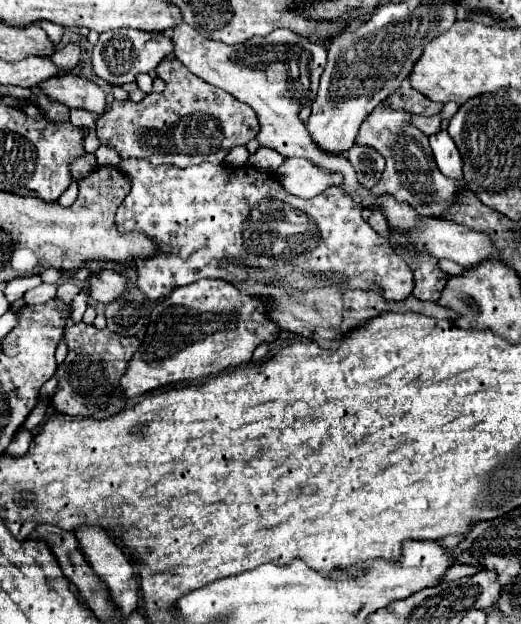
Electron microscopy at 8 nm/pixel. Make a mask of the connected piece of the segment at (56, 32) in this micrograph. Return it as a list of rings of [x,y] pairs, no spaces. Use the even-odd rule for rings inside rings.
[[[38,21],[38,25],[46,31],[46,35],[50,37],[52,43],[58,43],[62,39],[62,33],[64,33],[64,27],[56,25],[56,23],[50,23],[50,21]]]

